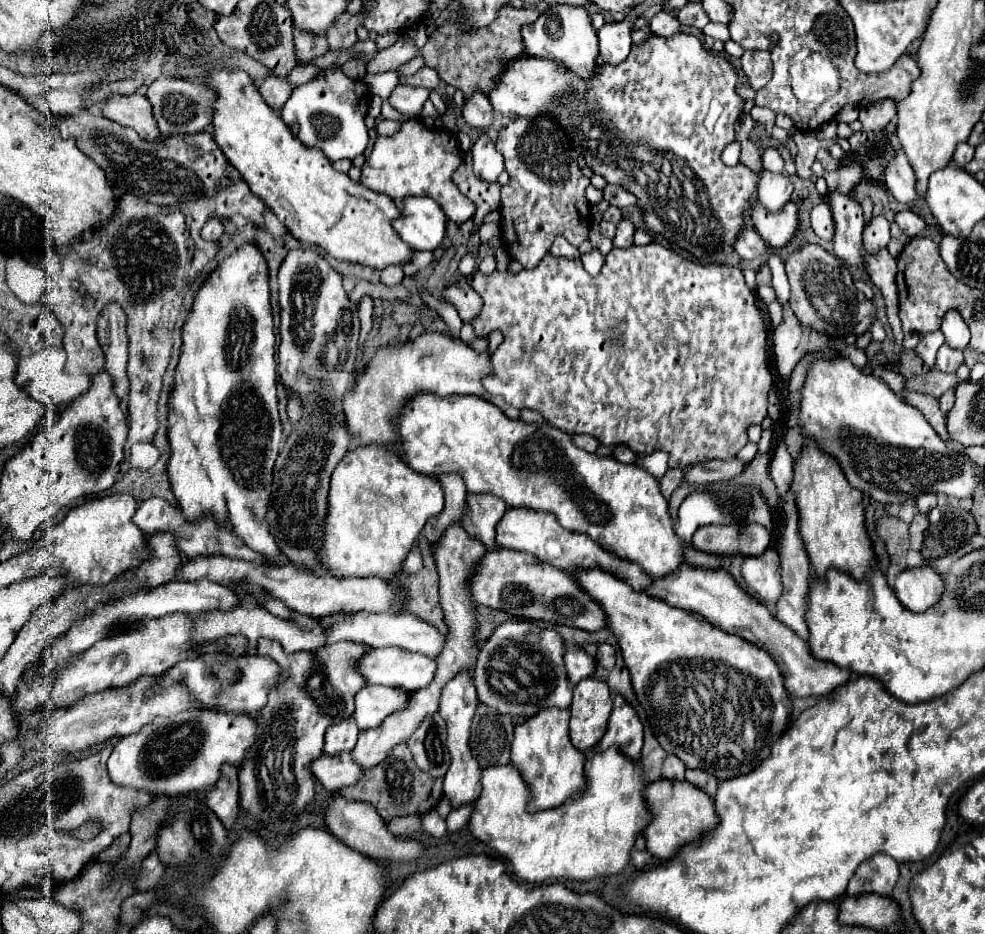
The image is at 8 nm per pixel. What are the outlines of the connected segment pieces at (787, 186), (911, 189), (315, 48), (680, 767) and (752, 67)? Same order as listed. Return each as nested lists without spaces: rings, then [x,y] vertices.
[[[761,171],[761,181],[757,187],[757,201],[769,213],[781,211],[793,193],[793,185],[785,173],[775,175],[769,171]]]
[[[899,147],[891,157],[883,171],[883,181],[887,185],[887,191],[901,203],[915,203],[915,173],[911,165],[907,163],[907,157],[903,149]]]
[[[295,29],[295,55],[297,55],[297,67],[299,65],[309,65],[311,61],[315,61],[317,57],[321,57],[323,53],[327,53],[327,39],[325,37],[317,37],[317,35],[309,35],[305,31]]]
[[[667,755],[665,763],[663,763],[663,777],[671,779],[671,781],[685,779],[685,765],[681,763],[681,759],[677,759],[675,755]]]
[[[745,51],[741,63],[753,89],[765,87],[765,83],[771,79],[771,59],[767,51]]]

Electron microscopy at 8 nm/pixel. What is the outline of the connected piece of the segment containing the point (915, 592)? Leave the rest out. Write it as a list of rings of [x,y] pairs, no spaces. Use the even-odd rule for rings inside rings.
[[[927,567],[917,569],[905,569],[895,579],[895,595],[897,599],[913,613],[923,613],[929,607],[937,605],[941,601],[941,595],[945,591],[945,583],[941,575]]]

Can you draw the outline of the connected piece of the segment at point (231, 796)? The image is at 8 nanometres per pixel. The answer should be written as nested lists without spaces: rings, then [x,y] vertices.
[[[225,765],[221,769],[221,779],[205,793],[207,807],[221,819],[221,823],[231,829],[239,815],[239,777],[237,767]]]

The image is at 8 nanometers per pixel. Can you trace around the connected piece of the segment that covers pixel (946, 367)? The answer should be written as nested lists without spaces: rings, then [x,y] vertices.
[[[943,343],[941,349],[939,349],[939,353],[937,353],[937,361],[935,361],[935,365],[939,367],[939,371],[943,371],[943,373],[955,373],[961,363],[963,363],[963,351],[951,349],[947,343]]]

